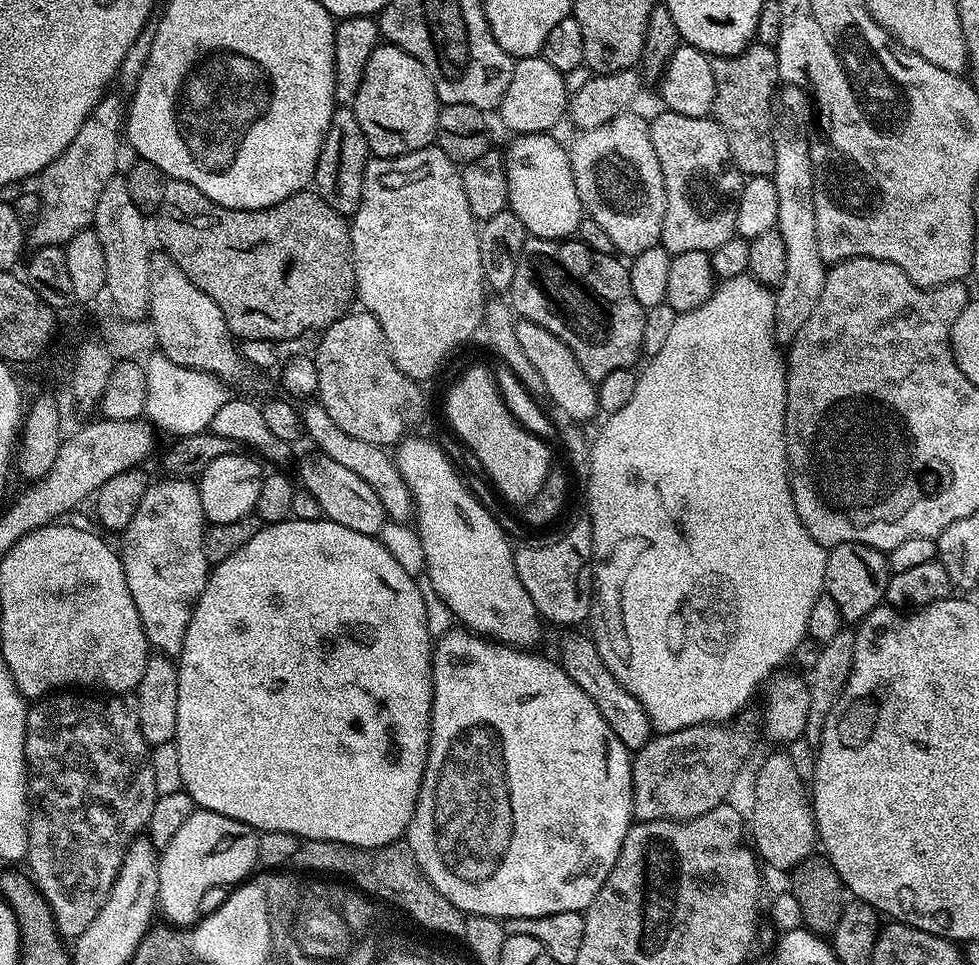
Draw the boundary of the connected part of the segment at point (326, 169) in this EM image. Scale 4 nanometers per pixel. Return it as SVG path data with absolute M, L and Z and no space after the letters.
M337 107L318 154L314 191L324 199L326 206L334 209L339 216L351 218L358 210L362 202L362 186L369 159L368 143L362 134L362 126L358 126L358 118L351 107Z

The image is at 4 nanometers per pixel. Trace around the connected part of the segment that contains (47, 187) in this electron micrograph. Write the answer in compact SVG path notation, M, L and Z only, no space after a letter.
M106 94L82 122L82 130L74 134L74 142L50 162L40 173L38 193L41 198L40 217L31 225L26 240L33 249L65 245L83 228L93 227L98 206L98 194L104 184L117 175L116 159L120 156L122 125L126 120L126 104L113 94Z

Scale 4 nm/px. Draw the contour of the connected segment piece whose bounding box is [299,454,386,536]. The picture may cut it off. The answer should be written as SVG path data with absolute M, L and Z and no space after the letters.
M315 455L308 456L301 462L299 483L310 490L314 498L318 498L318 506L322 506L324 516L338 522L338 526L346 526L346 530L358 530L358 534L380 534L386 525L382 498L378 498L378 494L370 490L370 485L363 478L358 478L358 474L354 474L354 470L334 462L334 458L329 456Z

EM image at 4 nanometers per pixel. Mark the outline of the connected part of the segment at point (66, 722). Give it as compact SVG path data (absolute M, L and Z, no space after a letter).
M64 690L59 694L49 694L35 701L28 709L26 734L24 735L24 762L27 764L32 777L30 780L30 807L28 809L26 868L32 879L35 880L38 890L46 898L46 902L54 914L54 922L61 937L75 938L82 934L82 930L86 930L86 926L90 926L90 922L94 922L98 910L104 905L104 900L112 888L112 883L116 880L116 871L122 866L122 858L126 854L128 845L147 829L157 795L154 786L152 753L149 744L142 738L135 703L120 694L108 694L103 697L105 700L95 700L92 696L71 696L68 692L71 691Z

